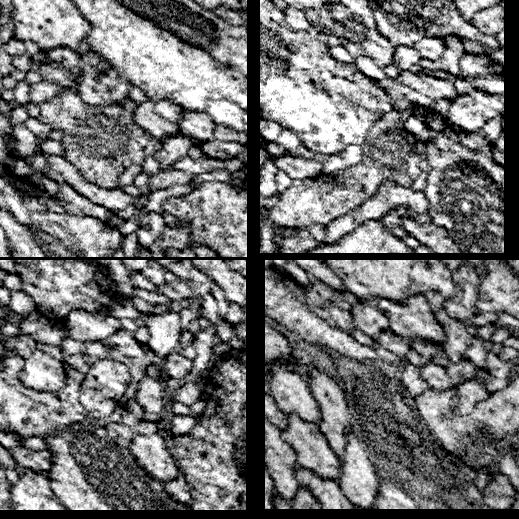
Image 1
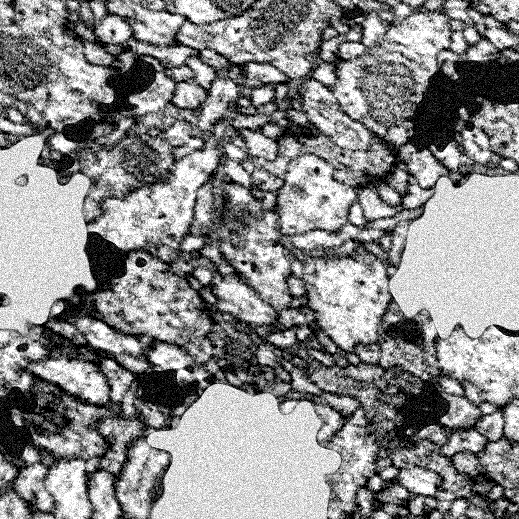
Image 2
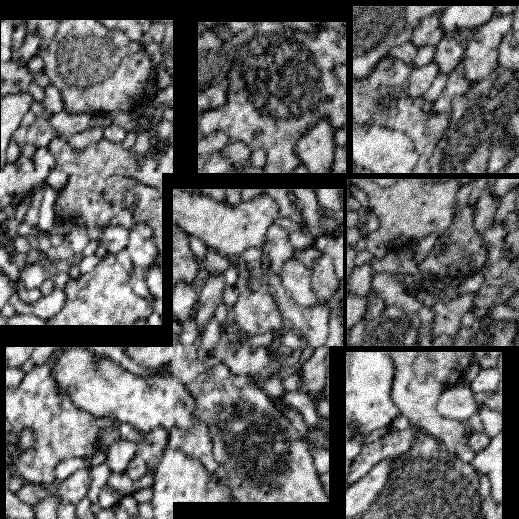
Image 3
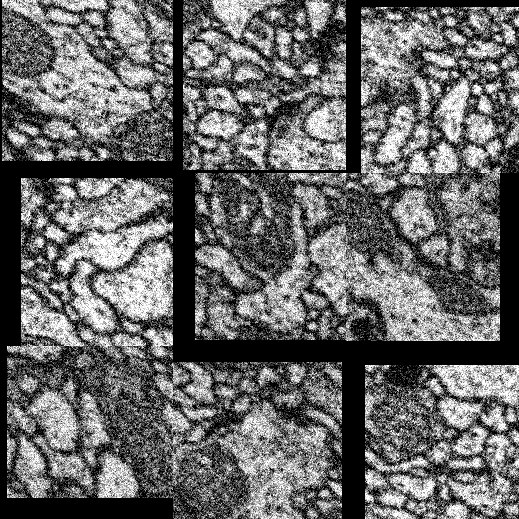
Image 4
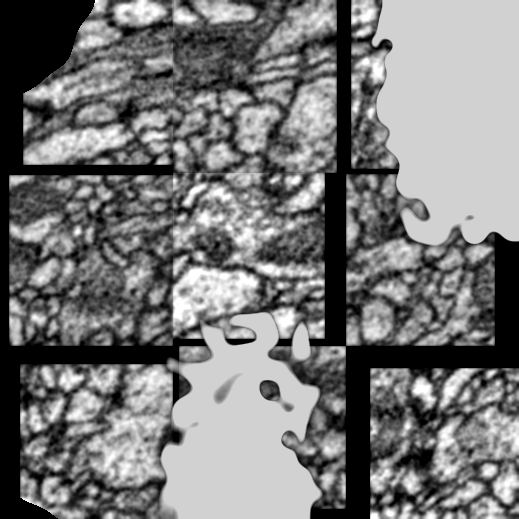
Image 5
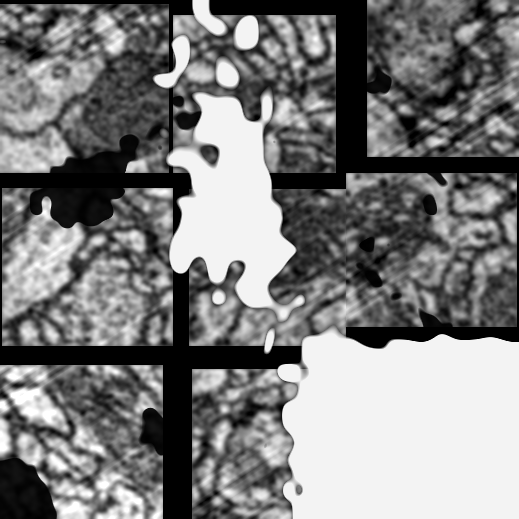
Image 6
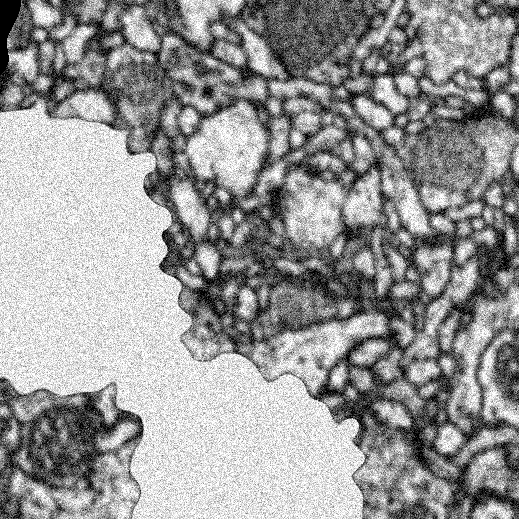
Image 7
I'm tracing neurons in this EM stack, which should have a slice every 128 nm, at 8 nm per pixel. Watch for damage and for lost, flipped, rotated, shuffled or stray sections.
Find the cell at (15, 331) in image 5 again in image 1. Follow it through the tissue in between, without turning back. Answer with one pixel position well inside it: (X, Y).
(152, 226)

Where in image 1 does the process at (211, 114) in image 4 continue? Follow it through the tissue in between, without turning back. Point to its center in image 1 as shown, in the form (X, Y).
(468, 114)

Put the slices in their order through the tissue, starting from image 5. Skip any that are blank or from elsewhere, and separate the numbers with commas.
5, 1, 4, 2, 7, 3, 6

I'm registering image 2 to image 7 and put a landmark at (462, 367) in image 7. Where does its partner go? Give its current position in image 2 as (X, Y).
(197, 38)

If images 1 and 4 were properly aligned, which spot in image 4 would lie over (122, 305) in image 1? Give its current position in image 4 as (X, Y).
(409, 61)

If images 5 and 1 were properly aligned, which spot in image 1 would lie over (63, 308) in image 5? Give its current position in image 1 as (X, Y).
(121, 159)

